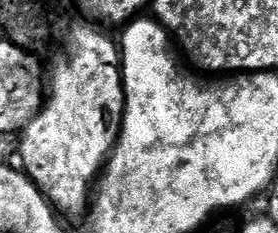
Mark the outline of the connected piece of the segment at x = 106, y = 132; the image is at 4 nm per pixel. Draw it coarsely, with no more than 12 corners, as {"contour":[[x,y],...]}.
{"contour":[[73,23],[21,163],[84,216],[121,135],[121,52]]}

